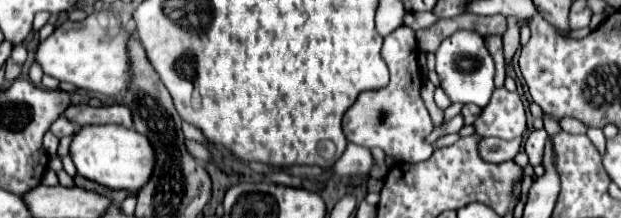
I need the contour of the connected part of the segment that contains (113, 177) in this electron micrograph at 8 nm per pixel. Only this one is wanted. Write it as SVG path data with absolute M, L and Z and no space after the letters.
M121 125L81 127L71 141L69 153L81 177L97 181L109 189L137 191L149 181L153 173L153 145L149 145L149 139L145 135Z

